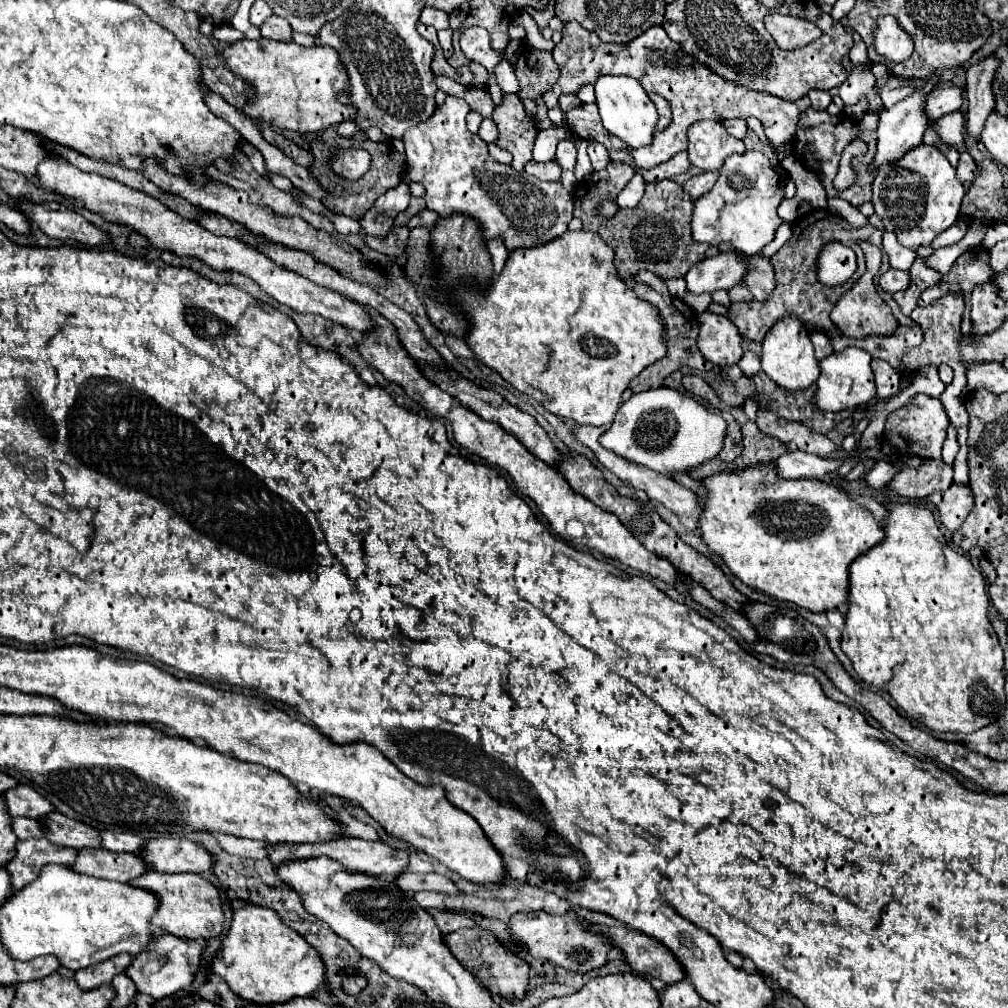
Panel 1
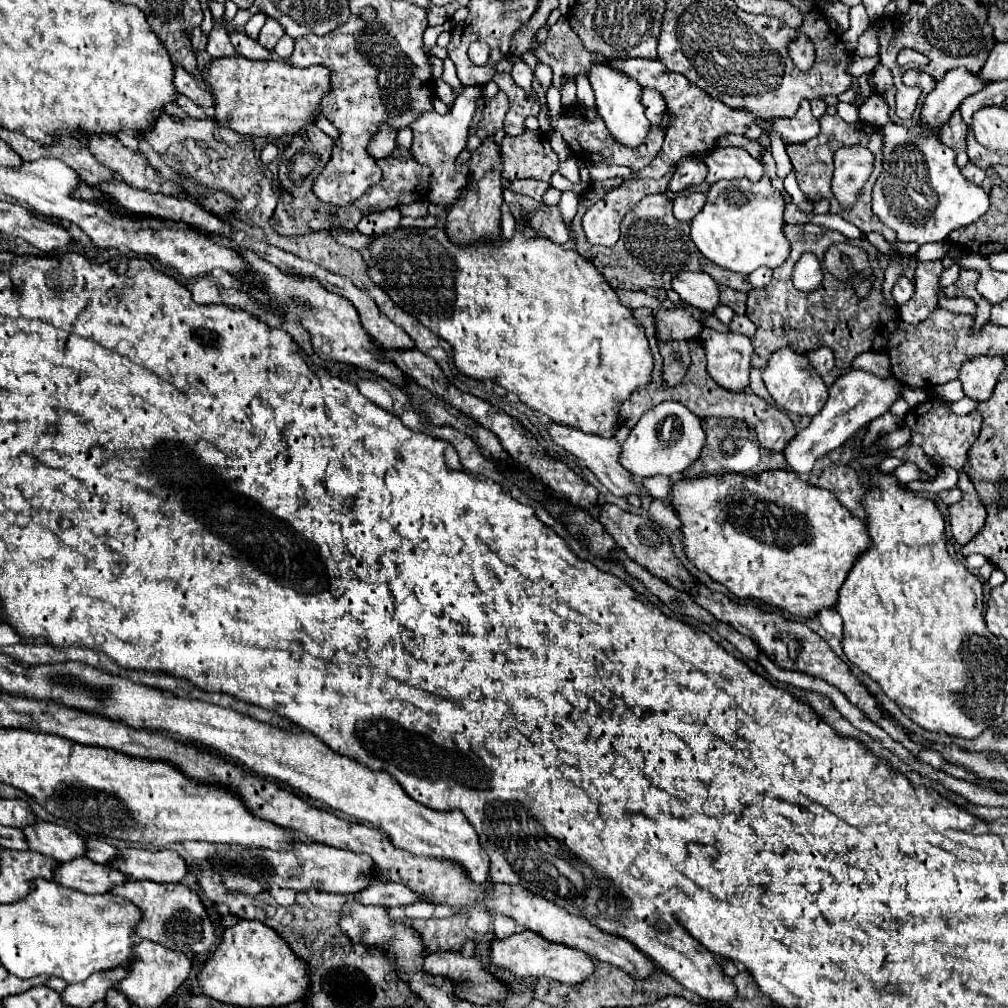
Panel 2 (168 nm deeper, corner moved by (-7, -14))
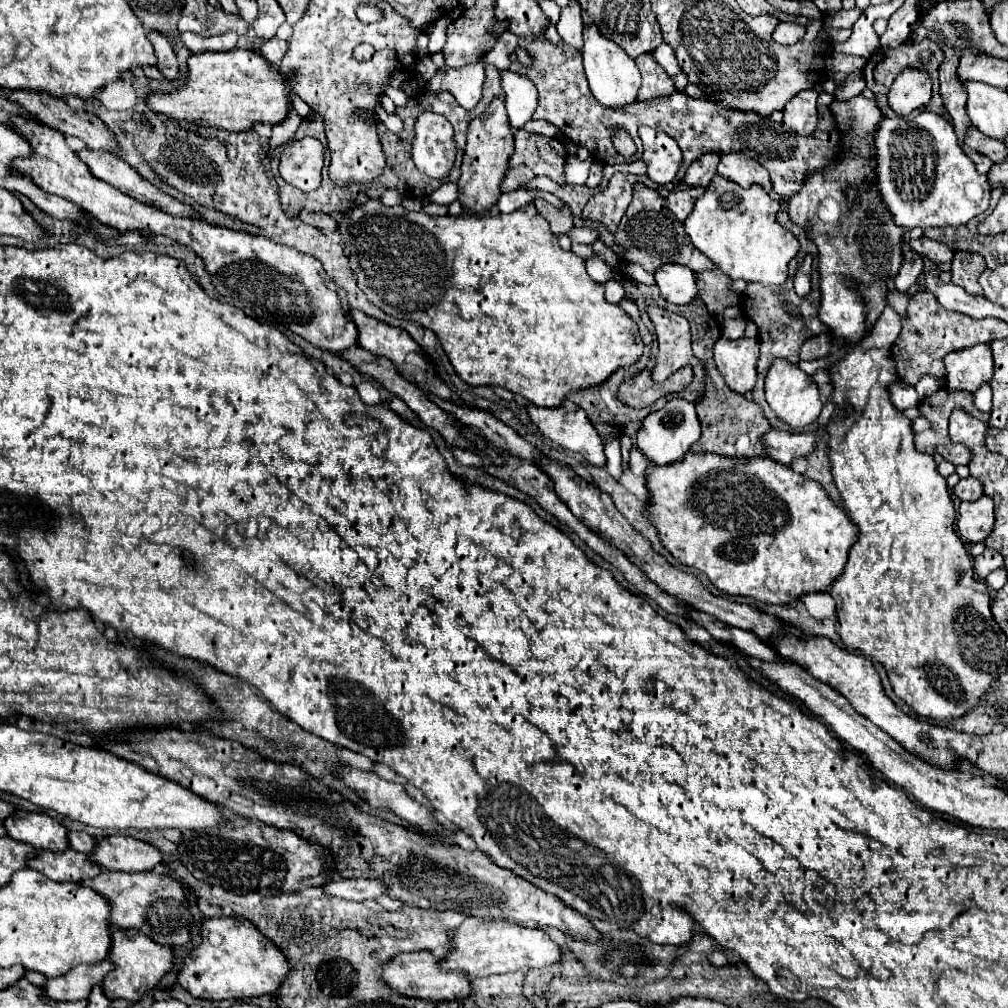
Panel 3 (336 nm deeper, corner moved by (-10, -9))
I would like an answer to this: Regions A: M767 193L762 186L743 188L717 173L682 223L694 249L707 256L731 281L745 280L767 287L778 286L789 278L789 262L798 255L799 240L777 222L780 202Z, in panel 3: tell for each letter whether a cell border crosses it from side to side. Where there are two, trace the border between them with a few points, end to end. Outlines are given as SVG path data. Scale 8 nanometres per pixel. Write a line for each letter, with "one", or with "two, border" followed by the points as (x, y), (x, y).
A: one

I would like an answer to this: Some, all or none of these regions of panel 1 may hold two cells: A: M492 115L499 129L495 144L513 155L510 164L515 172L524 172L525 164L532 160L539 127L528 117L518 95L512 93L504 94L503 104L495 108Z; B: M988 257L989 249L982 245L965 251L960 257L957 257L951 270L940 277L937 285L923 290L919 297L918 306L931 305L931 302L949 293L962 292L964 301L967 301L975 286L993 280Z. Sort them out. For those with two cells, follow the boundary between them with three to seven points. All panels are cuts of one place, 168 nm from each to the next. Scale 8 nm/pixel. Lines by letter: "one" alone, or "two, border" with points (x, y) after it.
A: one
B: one

